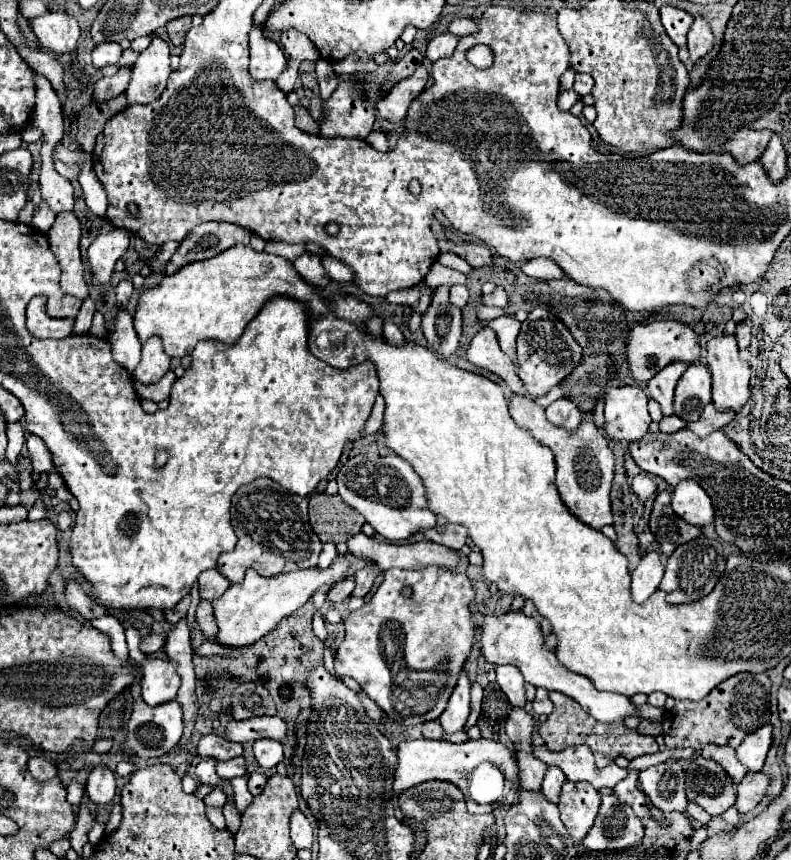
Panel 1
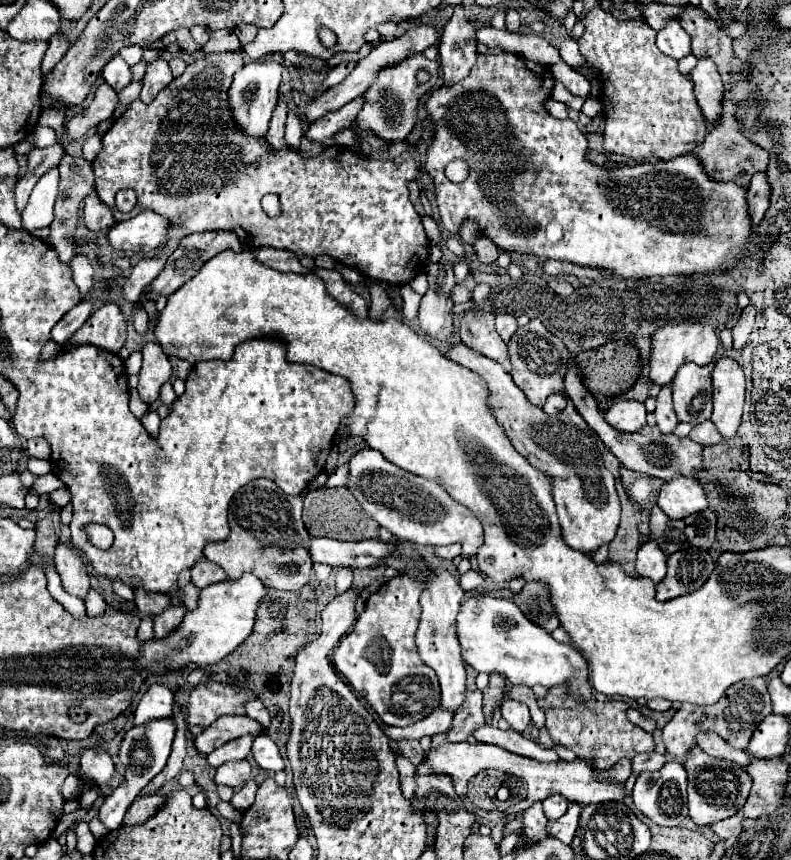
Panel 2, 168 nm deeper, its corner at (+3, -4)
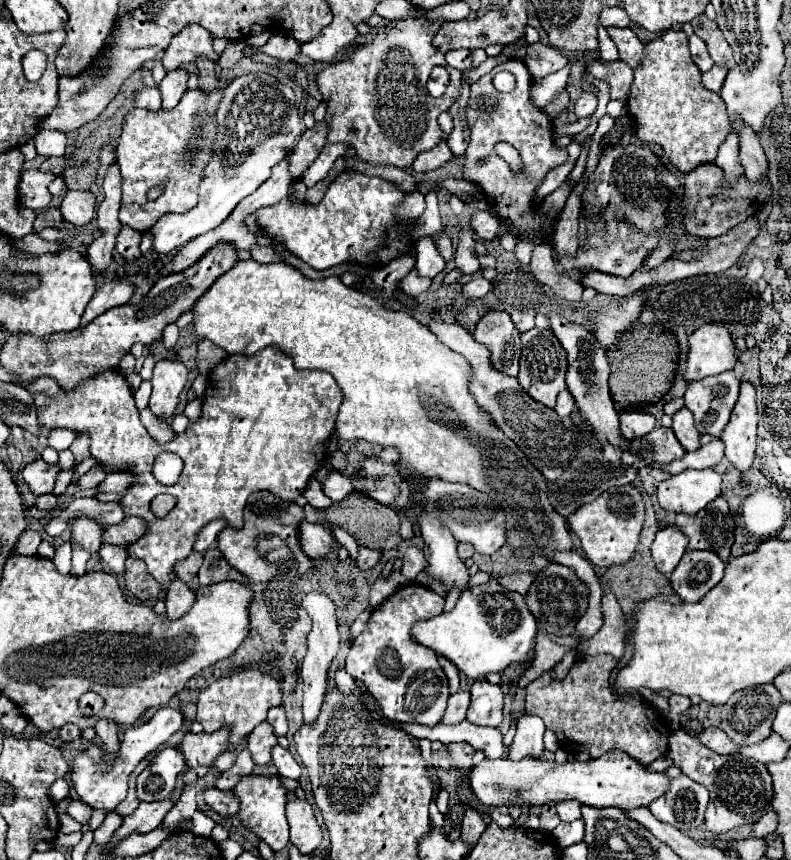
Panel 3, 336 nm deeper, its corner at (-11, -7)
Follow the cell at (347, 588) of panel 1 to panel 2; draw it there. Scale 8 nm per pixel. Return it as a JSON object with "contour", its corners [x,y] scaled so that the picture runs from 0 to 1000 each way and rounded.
{"contour":[[[429,662],[426,669],[424,669],[424,678],[426,678],[426,690],[436,690],[441,683],[444,683],[444,676],[446,676],[446,662]]]}

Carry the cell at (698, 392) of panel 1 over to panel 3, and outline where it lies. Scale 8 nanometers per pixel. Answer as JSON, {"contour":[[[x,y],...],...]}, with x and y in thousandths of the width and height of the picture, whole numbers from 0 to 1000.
{"contour":[[[914,433],[914,435],[894,437],[889,442],[869,447],[869,456],[866,456],[863,465],[866,465],[866,472],[876,479],[879,498],[886,505],[909,507],[914,502],[914,498],[922,491],[922,481],[932,467],[932,460],[934,460],[934,444],[937,442],[929,437],[929,433]]]}

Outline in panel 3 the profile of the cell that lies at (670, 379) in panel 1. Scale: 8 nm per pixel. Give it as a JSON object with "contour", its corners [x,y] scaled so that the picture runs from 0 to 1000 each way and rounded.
{"contour":[[[861,474],[851,481],[851,502],[856,507],[856,512],[861,514],[861,519],[869,523],[869,526],[876,526],[884,521],[884,502],[881,498],[876,495],[876,484],[869,474]]]}

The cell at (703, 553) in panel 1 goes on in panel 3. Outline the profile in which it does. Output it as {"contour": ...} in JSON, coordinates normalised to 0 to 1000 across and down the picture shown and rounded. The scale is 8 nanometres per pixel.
{"contour":[[[869,640],[846,674],[851,688],[858,691],[863,700],[881,700],[912,677],[914,665],[917,653],[904,642]]]}

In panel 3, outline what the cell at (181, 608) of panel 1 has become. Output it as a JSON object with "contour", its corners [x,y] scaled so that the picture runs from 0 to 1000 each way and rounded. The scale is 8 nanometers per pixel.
{"contour":[[[161,649],[161,684],[181,700],[186,698],[204,698],[206,693],[206,684],[204,679],[186,665],[186,658],[181,656],[181,651],[171,651],[171,649]]]}

